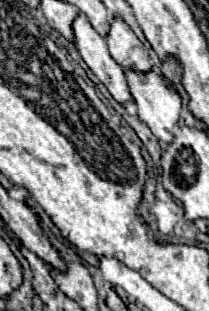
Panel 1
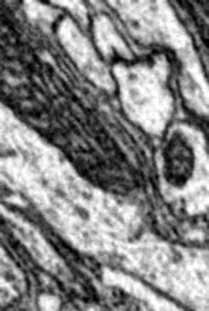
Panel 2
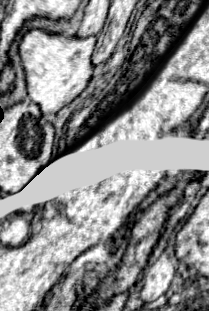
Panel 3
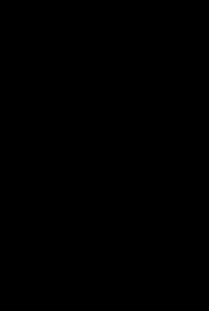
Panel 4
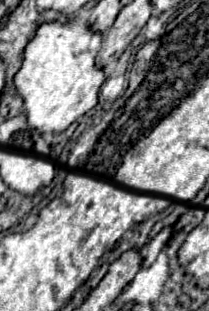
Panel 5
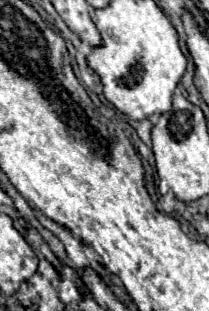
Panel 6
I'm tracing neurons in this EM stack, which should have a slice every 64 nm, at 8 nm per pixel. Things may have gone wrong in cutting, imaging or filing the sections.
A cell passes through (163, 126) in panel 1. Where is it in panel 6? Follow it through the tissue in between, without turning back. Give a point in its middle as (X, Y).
(141, 65)

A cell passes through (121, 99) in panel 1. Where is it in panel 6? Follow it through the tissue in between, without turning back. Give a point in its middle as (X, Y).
(74, 10)

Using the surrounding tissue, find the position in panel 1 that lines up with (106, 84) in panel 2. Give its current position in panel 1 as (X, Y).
(115, 79)

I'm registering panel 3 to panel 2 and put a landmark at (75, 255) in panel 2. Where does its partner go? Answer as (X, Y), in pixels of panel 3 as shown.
(129, 228)

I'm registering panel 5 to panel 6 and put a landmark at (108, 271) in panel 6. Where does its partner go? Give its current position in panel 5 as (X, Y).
(103, 263)

